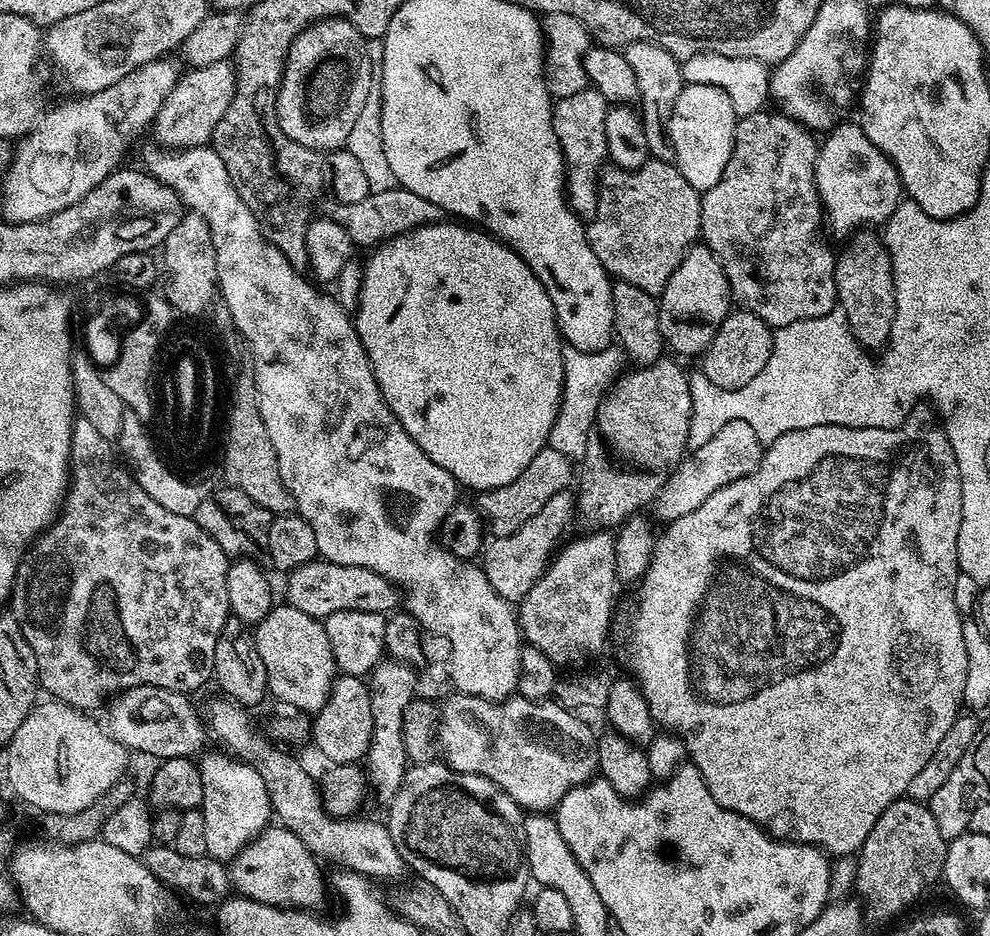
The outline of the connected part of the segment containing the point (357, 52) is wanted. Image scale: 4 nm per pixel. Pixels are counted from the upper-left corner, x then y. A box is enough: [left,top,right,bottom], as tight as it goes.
[276,16,372,154]

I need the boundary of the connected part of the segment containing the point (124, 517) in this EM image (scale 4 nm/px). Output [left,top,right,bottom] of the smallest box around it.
[10,419,230,710]

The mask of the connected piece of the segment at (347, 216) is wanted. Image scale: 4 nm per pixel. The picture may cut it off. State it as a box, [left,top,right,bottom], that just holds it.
[319,186,446,250]

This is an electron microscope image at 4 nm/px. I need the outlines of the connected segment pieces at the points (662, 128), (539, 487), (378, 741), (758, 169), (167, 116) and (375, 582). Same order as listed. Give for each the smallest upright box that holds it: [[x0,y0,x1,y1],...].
[[623,40,684,161],[474,446,574,537],[366,658,417,802],[700,110,837,330],[154,60,236,150],[284,558,402,618]]

